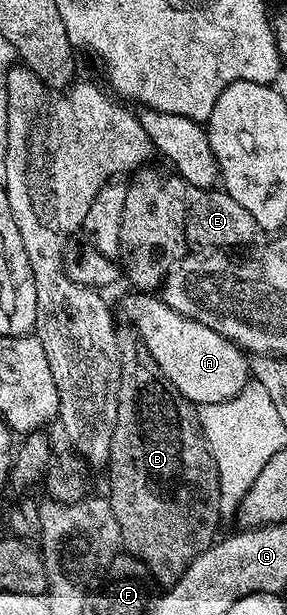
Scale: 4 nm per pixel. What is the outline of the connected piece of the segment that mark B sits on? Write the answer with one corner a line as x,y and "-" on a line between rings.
146,348
138,349
126,351
123,360
119,403
117,404
117,424
115,425
115,432
111,441
111,460
109,463
109,471
111,470
111,494
109,493
109,501
113,508
113,516
117,516
119,540
122,549
135,558
140,558
147,565
149,572
156,582
159,583
160,587
170,588
183,579
183,574
193,564
193,560
197,560
197,556
201,556
201,552
205,552
216,541
217,535
220,533
220,531
218,532
219,518
221,519
223,514
223,509
221,508
223,490
219,486
219,466
215,463
215,457
211,455
211,449
203,435
203,429
199,423
199,411
195,403
190,402
172,384
169,376
165,376
165,372
161,372
157,360
153,360
153,356

